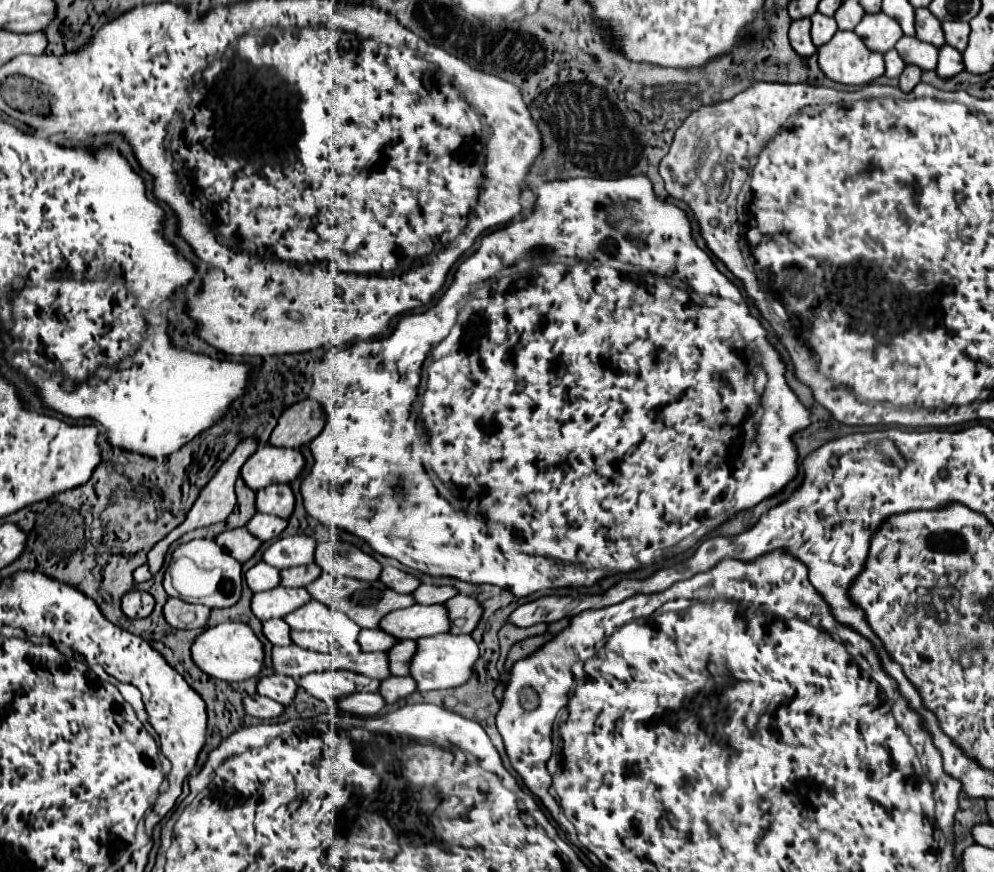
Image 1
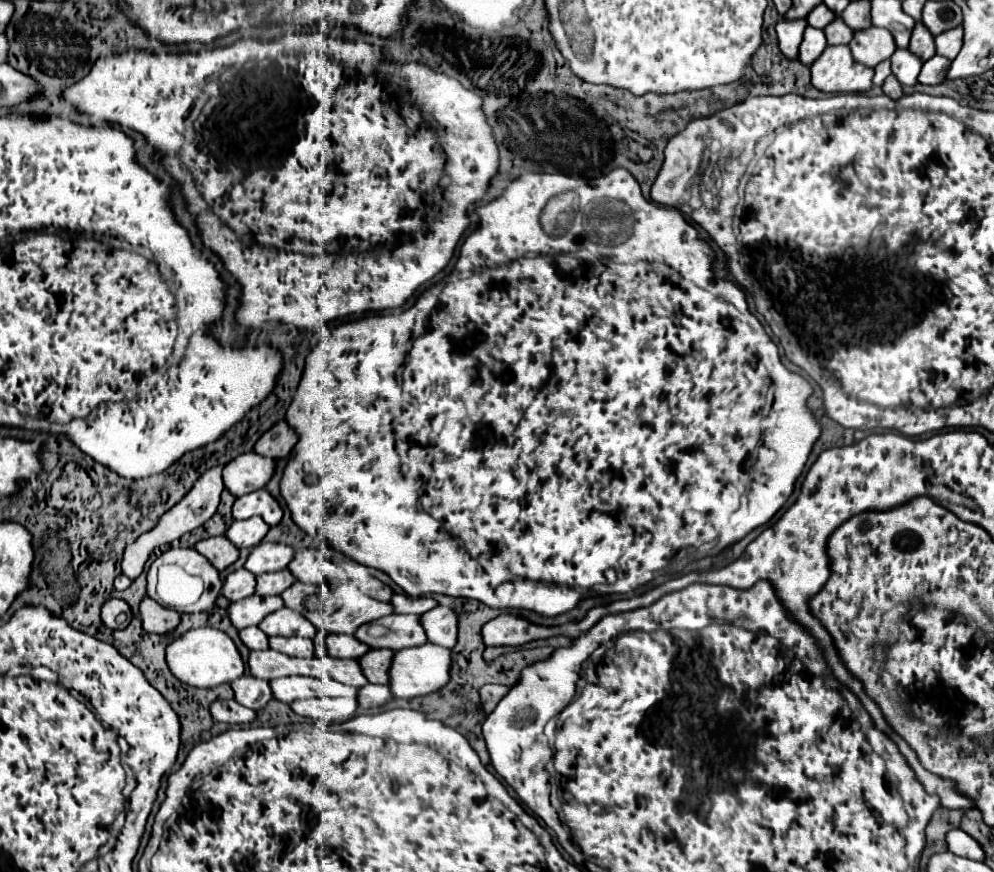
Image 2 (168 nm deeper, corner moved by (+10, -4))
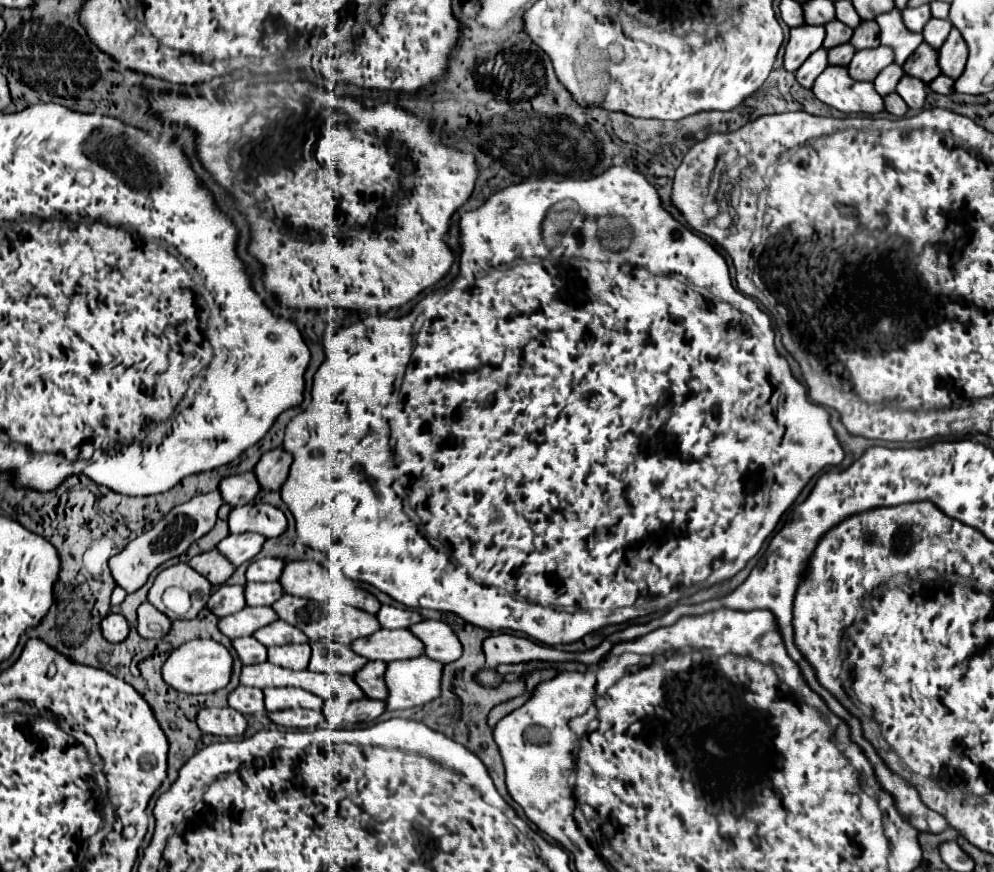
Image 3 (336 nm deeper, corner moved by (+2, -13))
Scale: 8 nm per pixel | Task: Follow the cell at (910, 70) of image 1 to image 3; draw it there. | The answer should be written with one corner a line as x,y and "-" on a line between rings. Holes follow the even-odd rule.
891,92
889,96
885,96
885,108
887,108
887,112
891,112
891,114
895,114
899,118
905,116
907,110
909,110
909,106
905,104
905,100
897,92

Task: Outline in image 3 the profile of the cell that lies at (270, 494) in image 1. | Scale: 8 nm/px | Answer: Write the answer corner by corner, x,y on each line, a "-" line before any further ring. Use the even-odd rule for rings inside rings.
245,504
235,506
229,514
231,534
261,532
267,538
281,536
287,530
285,514
271,504

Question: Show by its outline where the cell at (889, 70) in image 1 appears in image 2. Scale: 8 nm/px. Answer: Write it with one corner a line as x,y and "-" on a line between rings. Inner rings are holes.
885,59
885,61
881,61
881,63
875,67
873,83
875,83
875,85
883,85
885,77
889,77
889,75
891,75
891,63
889,63
889,59

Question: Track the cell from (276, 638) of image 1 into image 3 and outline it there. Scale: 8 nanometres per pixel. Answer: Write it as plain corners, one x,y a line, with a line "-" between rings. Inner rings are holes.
253,636
233,640
233,648
237,650
243,664
257,664
267,660
267,648

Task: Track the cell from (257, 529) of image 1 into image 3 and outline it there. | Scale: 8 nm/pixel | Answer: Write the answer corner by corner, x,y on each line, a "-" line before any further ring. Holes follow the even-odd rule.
245,532
245,534
231,534
227,538
223,538
217,544
217,550
221,554
227,556
227,560
231,560
235,566
241,566
243,562
255,558
263,544
265,544
265,536
261,536
259,532

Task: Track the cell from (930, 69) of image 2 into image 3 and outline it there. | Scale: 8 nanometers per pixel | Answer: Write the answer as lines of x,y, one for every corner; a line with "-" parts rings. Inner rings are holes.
939,74
935,80
931,80
929,84
927,84
933,92
937,92
937,94
951,94
953,92
953,80
949,78
949,76
945,76
945,74

